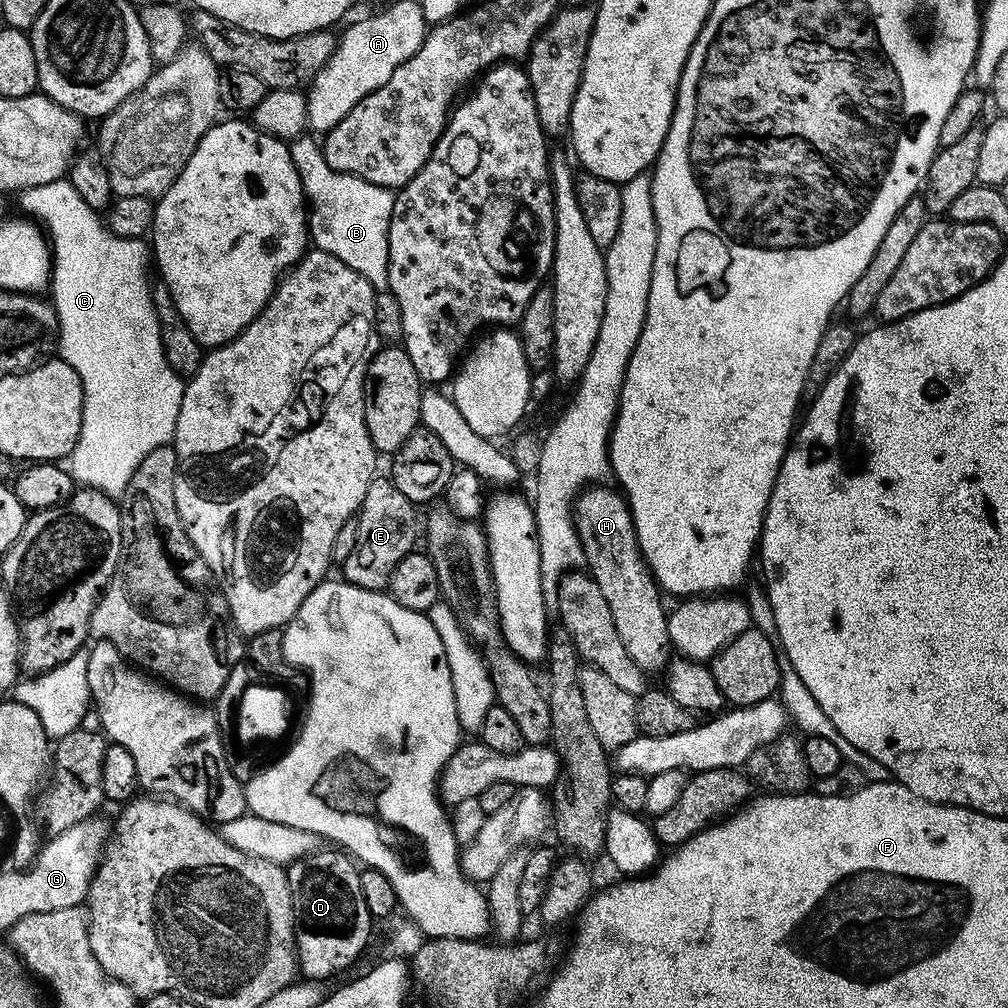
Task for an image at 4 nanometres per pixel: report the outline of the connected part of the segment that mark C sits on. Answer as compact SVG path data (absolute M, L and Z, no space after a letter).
M66 178L46 183L45 186L32 187L19 193L21 208L26 212L25 215L31 216L38 221L49 238L50 249L53 254L52 278L50 281L51 303L56 310L56 316L59 318L59 337L58 354L59 357L73 366L83 384L83 412L82 428L79 430L78 442L75 444L75 450L68 458L68 468L73 479L82 486L98 489L108 496L118 498L123 495L134 470L141 464L142 459L147 454L157 448L159 445L169 444L173 441L176 432L178 410L182 402L185 381L176 371L166 362L165 352L162 350L161 326L157 318L157 310L153 306L152 285L150 286L147 278L148 264L150 268L150 250L143 239L120 237L109 230L103 222L101 215L92 207L87 206L78 195L72 183Z

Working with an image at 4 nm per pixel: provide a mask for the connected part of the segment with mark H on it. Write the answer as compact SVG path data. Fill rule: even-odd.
M588 486L577 495L572 509L572 520L584 551L587 571L598 582L598 590L610 605L614 630L626 646L626 654L645 674L663 673L669 663L668 612L660 601L661 589L652 578L649 566L636 541L636 531L628 501L615 487Z

